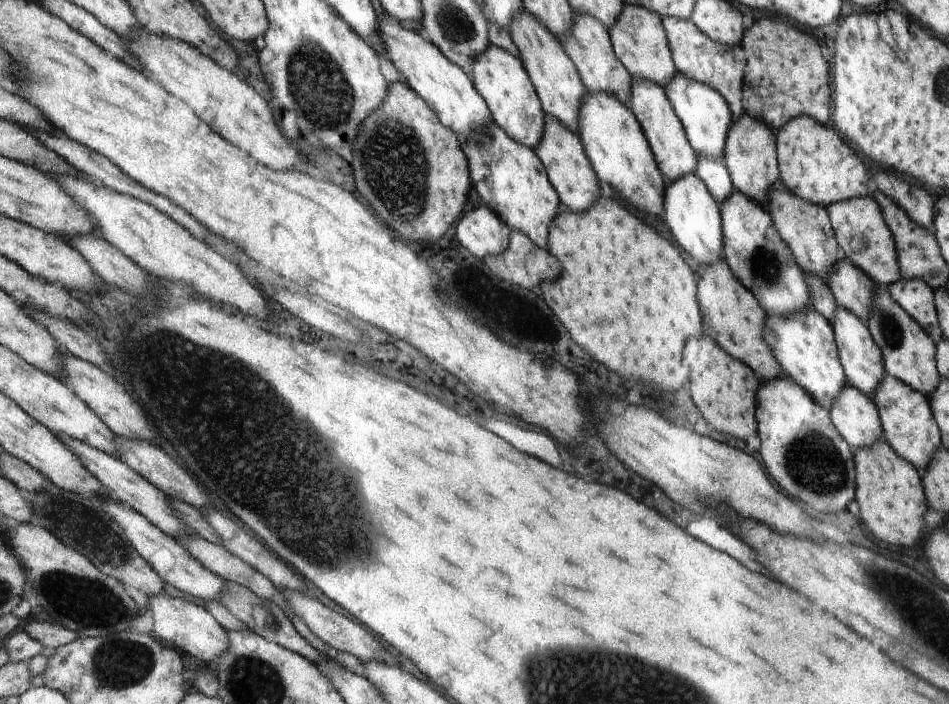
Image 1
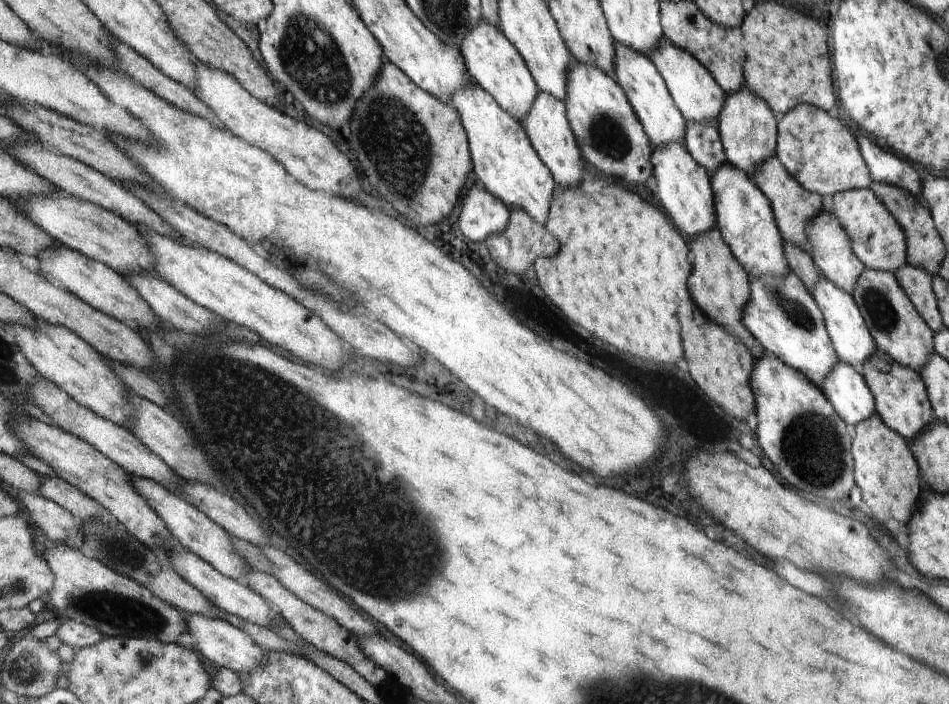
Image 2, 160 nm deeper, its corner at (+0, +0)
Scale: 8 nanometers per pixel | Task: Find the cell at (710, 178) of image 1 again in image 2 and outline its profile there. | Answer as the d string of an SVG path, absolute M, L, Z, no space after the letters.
M686 120L683 143L710 176L728 162L717 120L700 122Z

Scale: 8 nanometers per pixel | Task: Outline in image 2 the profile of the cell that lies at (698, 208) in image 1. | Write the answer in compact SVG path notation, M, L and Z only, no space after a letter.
M683 140L653 148L652 163L658 200L670 214L672 222L686 236L705 236L717 226L716 198L709 172L689 153Z

